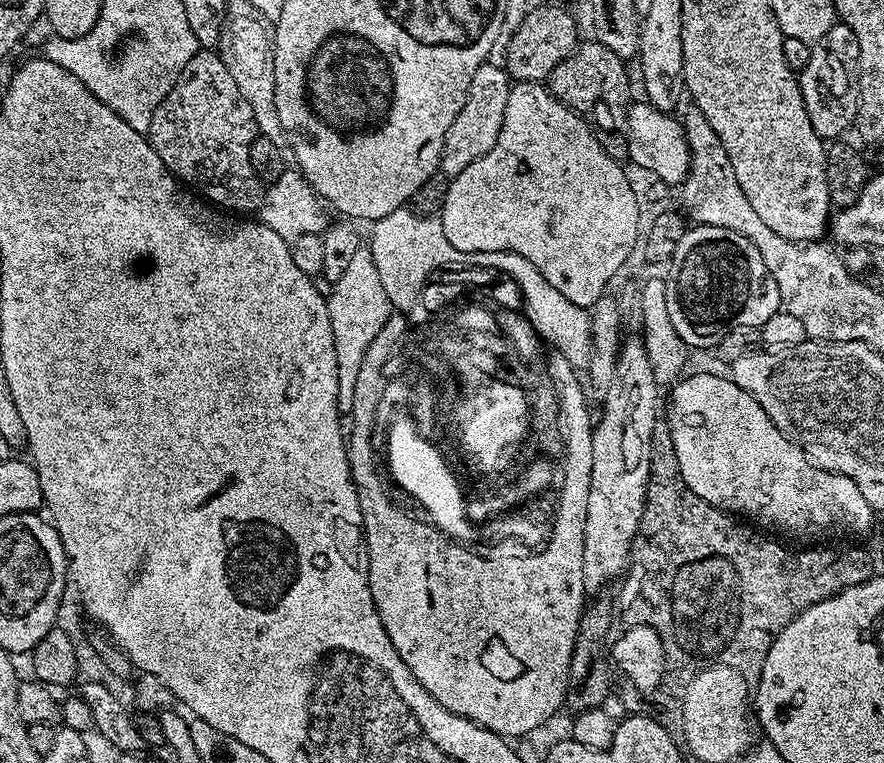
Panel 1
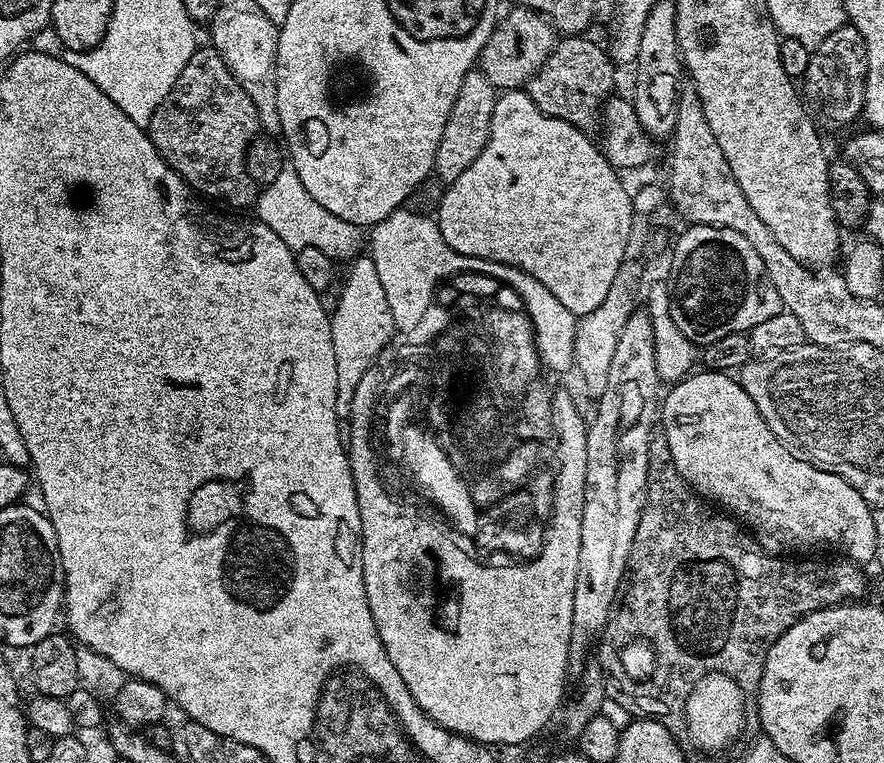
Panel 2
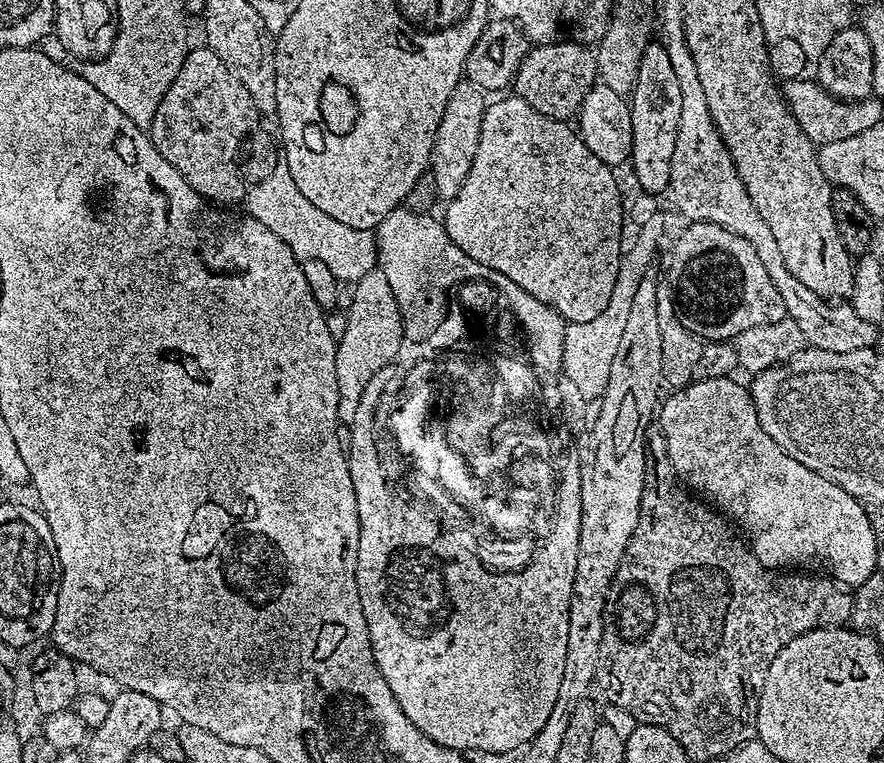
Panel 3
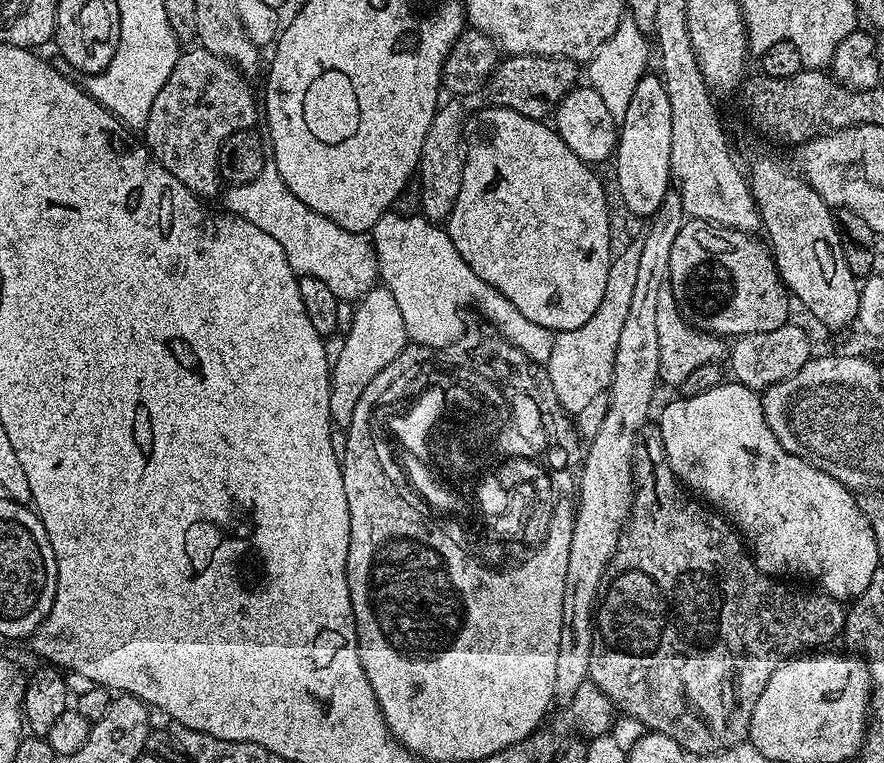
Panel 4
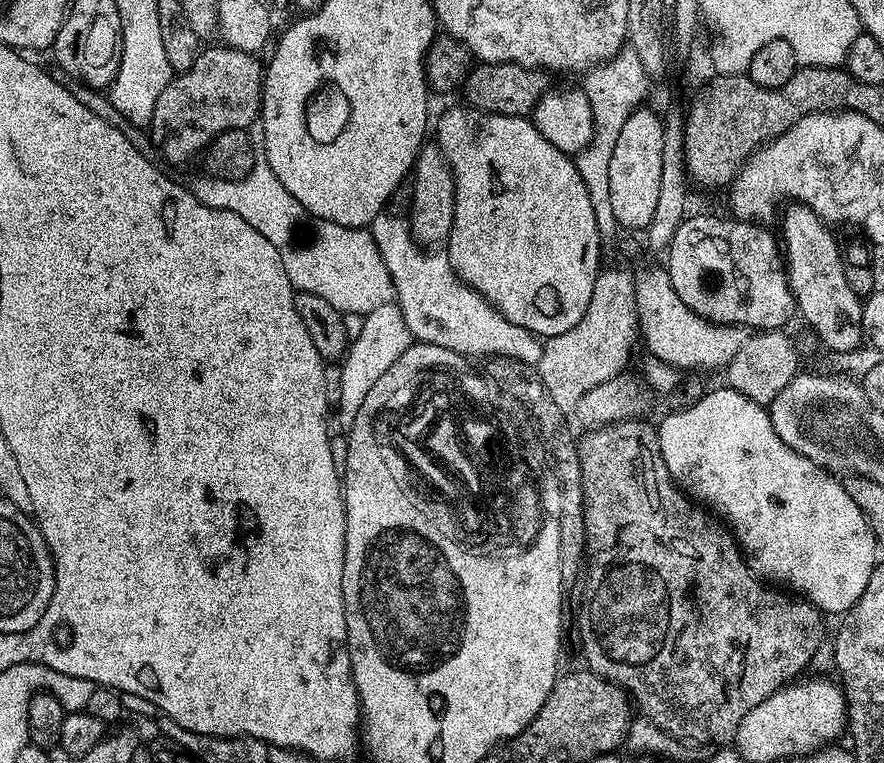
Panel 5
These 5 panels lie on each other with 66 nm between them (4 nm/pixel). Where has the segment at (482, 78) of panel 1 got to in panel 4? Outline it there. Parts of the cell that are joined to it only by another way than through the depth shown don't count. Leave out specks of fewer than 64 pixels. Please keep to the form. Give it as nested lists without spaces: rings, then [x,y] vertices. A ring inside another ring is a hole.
[[[457,99],[445,101],[438,109],[430,129],[422,142],[422,154],[419,156],[416,179],[420,184],[420,212],[425,219],[440,222],[452,212],[454,202],[462,184],[464,169],[464,116],[463,104]]]

